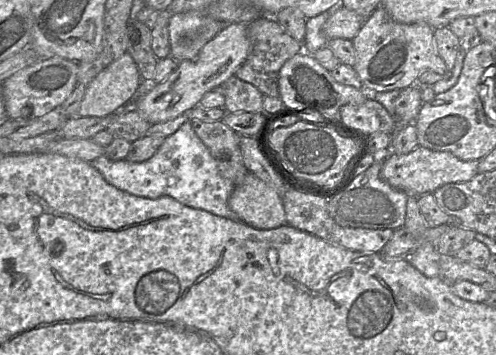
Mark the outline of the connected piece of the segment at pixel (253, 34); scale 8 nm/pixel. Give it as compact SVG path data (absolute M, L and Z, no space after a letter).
M261 17L247 24L250 41L249 54L235 75L259 89L267 96L279 98L278 76L284 63L294 55L302 52L302 44L297 42L275 20Z

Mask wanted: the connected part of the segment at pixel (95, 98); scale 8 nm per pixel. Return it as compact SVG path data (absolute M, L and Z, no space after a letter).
M125 52L88 83L78 116L105 117L118 112L136 98L140 83L139 69Z

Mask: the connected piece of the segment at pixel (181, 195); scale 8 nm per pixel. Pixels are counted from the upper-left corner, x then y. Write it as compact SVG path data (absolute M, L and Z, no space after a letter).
M191 121L183 123L175 133L167 136L154 155L146 161L130 162L127 159L113 161L102 155L90 163L109 184L132 195L151 199L170 196L186 206L202 209L232 221L240 221L228 204L234 184L220 174L216 160L193 130Z

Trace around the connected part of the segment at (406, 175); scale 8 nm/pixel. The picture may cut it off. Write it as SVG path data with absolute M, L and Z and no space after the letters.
M418 146L408 154L390 153L384 160L381 178L408 196L419 197L426 193L433 193L445 184L470 181L479 173L478 162L477 160L464 161L450 152L434 151Z

